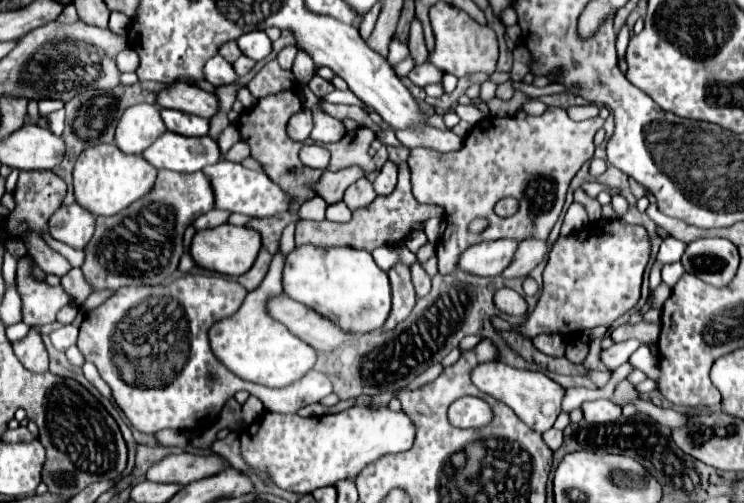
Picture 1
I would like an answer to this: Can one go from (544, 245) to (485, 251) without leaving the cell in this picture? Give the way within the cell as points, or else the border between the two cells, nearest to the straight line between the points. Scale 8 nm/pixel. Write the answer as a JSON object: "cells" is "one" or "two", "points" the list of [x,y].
{"cells":"two","points":[[500,278],[501,273],[512,263],[515,251],[518,249],[519,246],[519,241]]}

